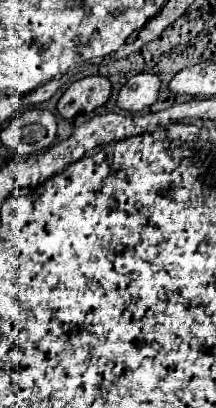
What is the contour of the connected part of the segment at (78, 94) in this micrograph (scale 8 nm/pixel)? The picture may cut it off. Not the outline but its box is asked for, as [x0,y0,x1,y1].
[58,77,110,119]

